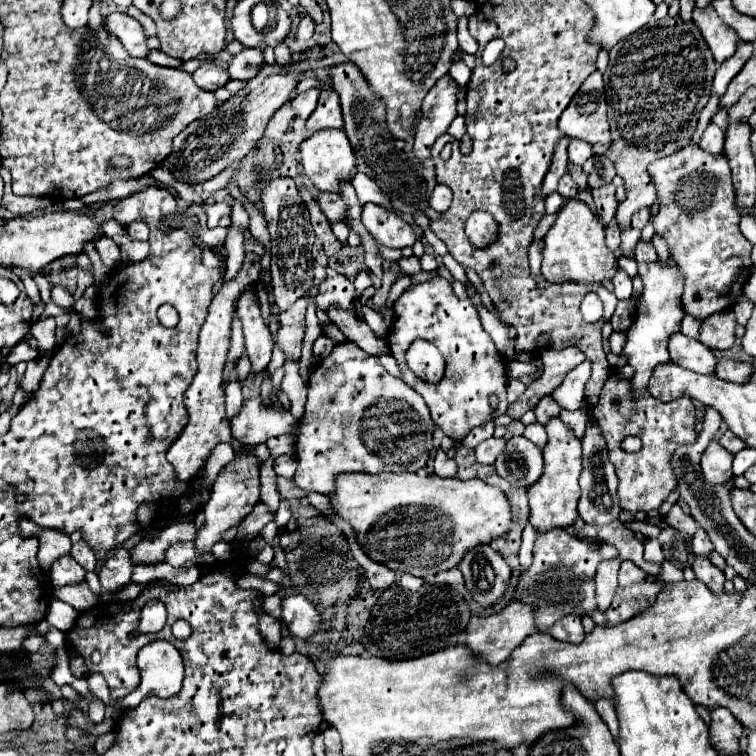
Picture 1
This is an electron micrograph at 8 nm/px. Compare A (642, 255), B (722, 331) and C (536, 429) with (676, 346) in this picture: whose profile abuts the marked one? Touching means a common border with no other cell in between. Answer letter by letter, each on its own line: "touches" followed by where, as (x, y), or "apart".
A: apart
B: touches (703, 344)
C: apart

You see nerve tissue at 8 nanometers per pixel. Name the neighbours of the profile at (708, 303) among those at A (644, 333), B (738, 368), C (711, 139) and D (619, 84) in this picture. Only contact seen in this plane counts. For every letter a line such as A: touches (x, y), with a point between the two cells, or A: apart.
A: touches (682, 284)
B: apart
C: touches (708, 151)
D: touches (655, 160)

